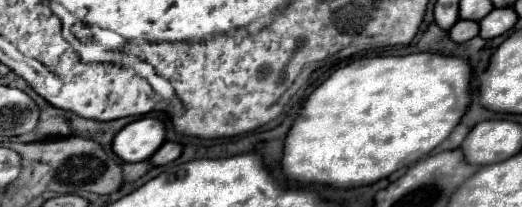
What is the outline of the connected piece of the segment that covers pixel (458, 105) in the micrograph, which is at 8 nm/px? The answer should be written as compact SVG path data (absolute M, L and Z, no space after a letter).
M440 53L362 57L336 69L308 97L304 111L286 137L282 159L286 177L318 185L356 187L376 183L378 179L416 163L446 141L466 115L472 103L472 77L474 67L466 59Z

